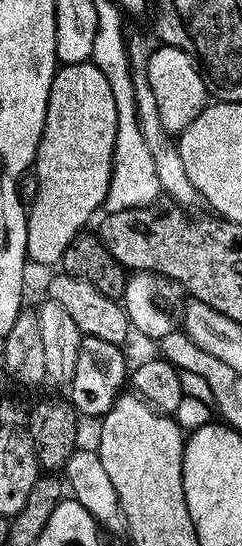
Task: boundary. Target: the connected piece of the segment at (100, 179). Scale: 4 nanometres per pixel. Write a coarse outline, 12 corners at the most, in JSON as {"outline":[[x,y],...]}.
{"outline":[[91,62],[52,78],[26,255],[57,265],[103,207],[116,99]]}

